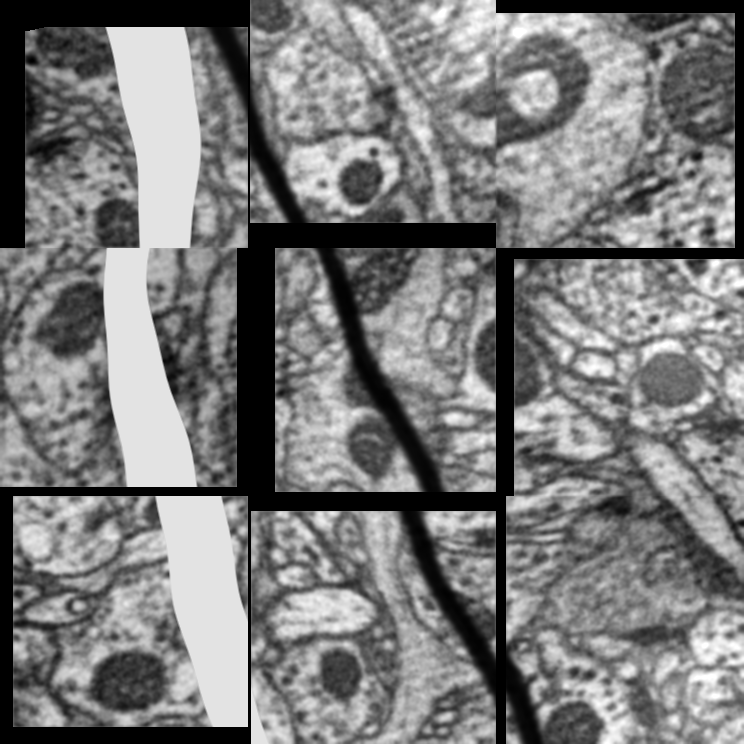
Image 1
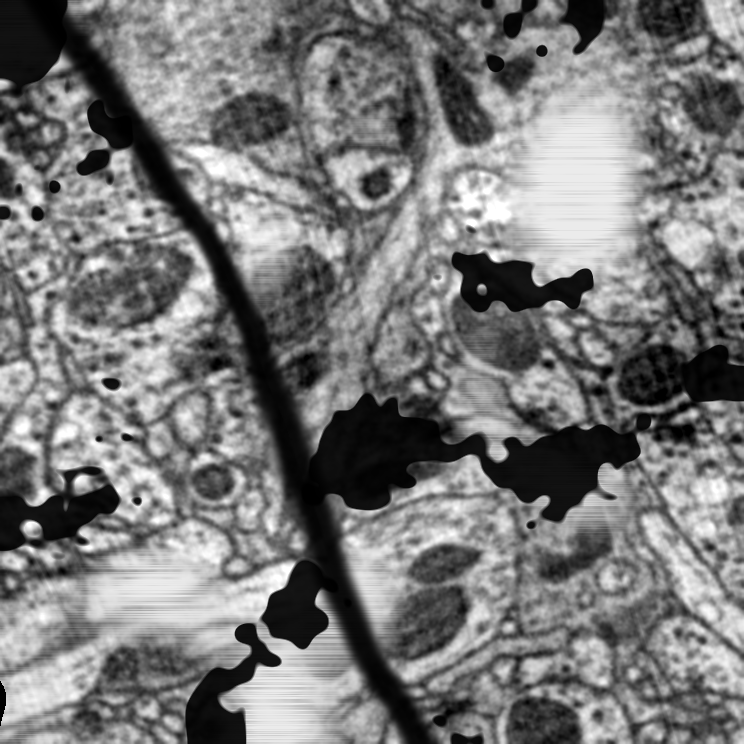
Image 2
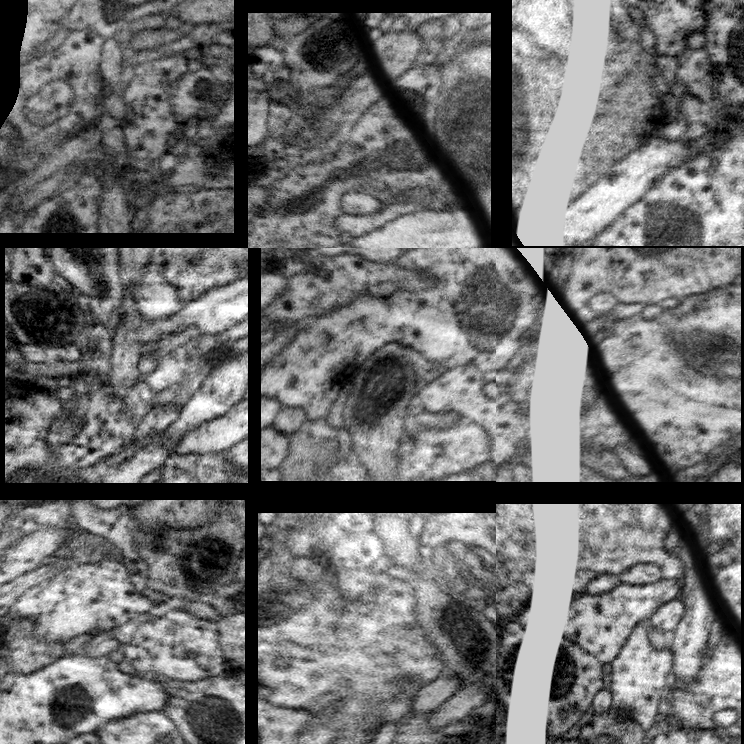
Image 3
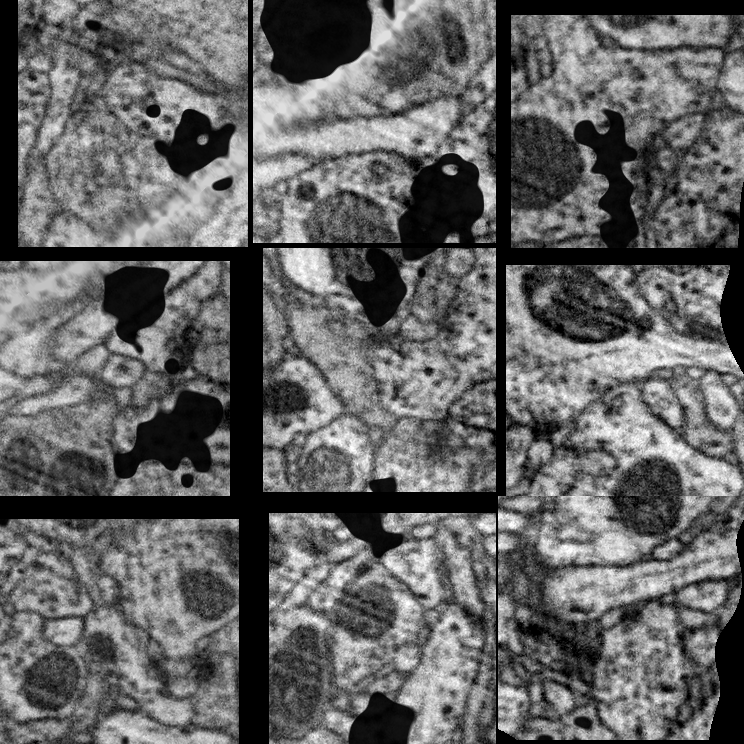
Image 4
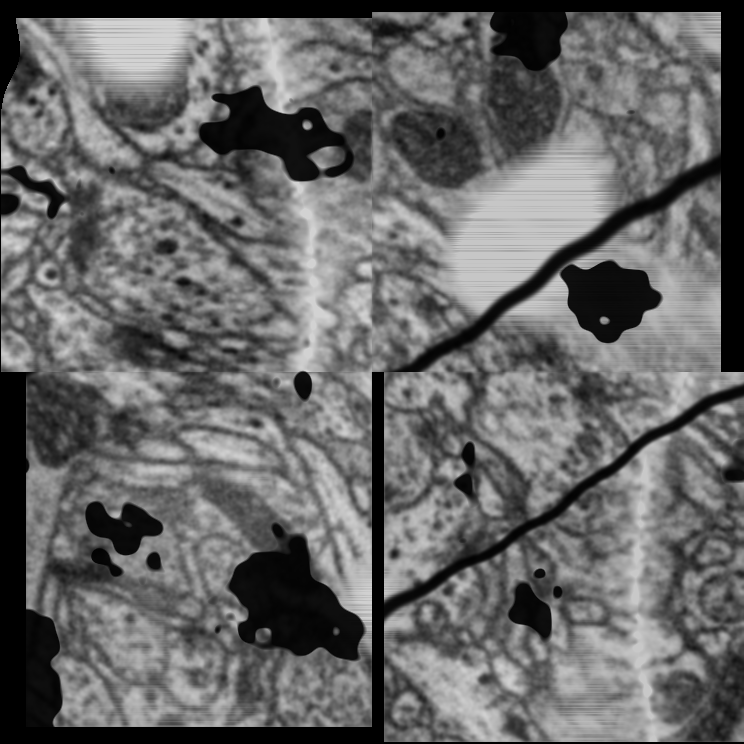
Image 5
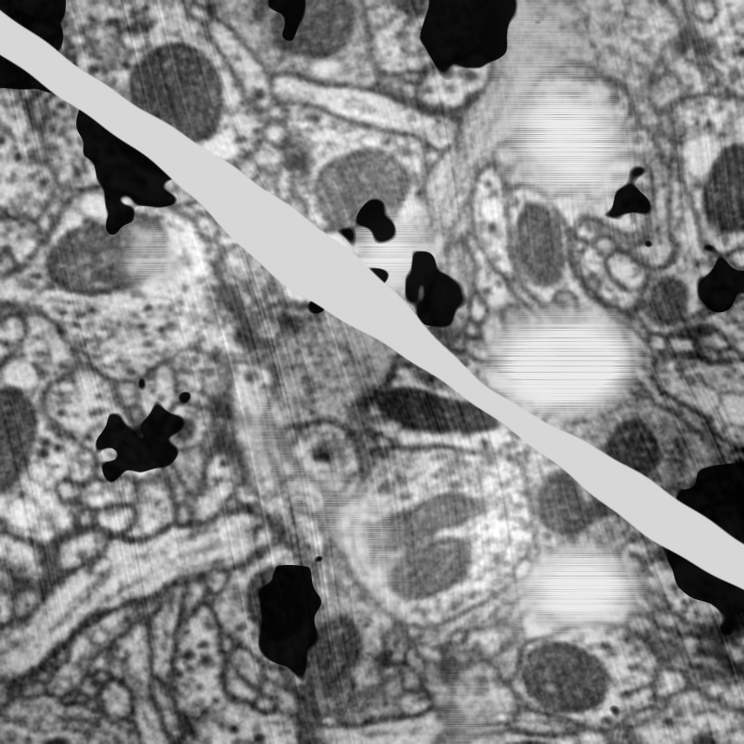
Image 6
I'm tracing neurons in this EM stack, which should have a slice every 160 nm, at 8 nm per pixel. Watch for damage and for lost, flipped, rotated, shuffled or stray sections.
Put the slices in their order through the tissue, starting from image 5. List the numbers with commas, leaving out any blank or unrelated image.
5, 3, 4, 6, 2, 1

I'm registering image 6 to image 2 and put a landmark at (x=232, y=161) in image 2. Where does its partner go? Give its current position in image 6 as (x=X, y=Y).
(x=282, y=73)

